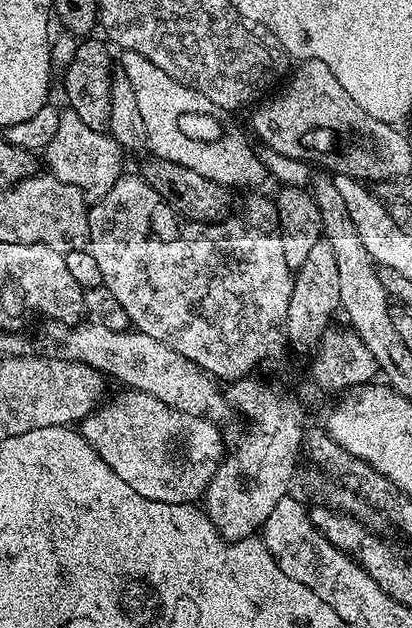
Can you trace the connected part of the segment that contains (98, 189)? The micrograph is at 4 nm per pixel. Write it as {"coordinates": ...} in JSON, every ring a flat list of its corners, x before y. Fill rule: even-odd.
{"coordinates":[[69,108,62,110,60,128,56,128,56,136,52,136,46,146,44,157,50,165,47,166,49,173,64,184,72,184,90,200,103,198,108,188,112,188,112,184,116,184,118,177,124,173,124,151,118,141,109,133,88,128,88,124,84,124,84,120,80,120,80,116]]}

